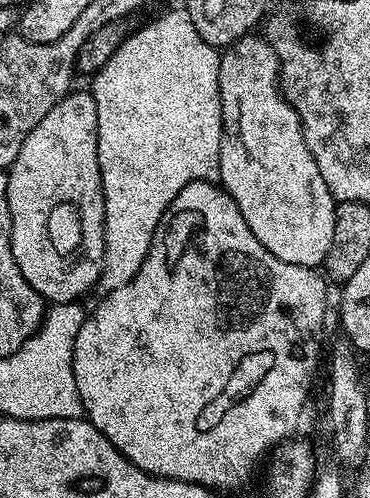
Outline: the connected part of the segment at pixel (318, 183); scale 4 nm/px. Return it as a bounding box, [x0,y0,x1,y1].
[218,35,338,269]

